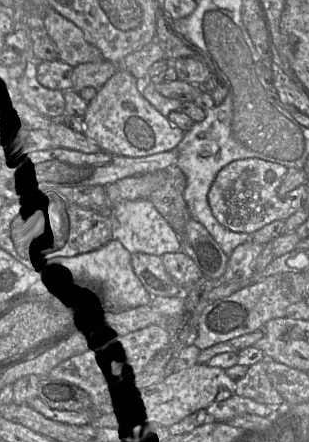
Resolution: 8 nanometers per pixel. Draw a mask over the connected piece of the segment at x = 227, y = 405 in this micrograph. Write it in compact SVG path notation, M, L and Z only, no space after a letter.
M232 394L222 402L213 402L206 409L206 413L216 422L227 423L234 417L244 414L254 414L261 417L274 415L280 408L258 403L250 398Z

